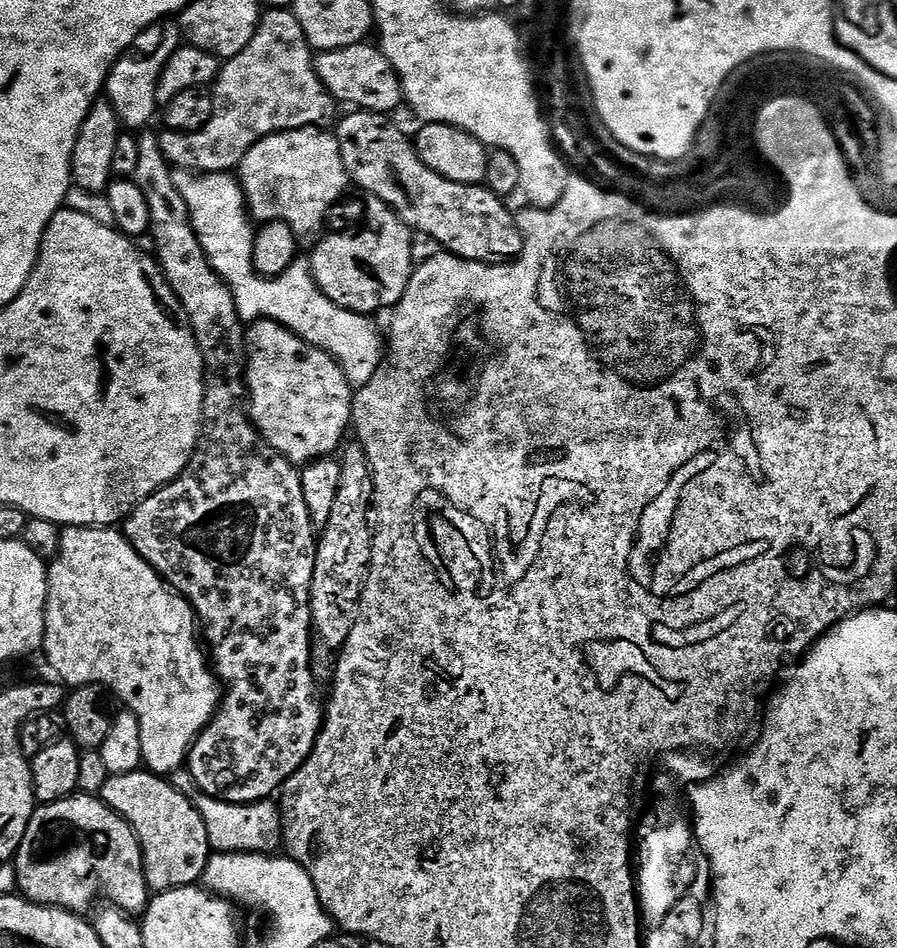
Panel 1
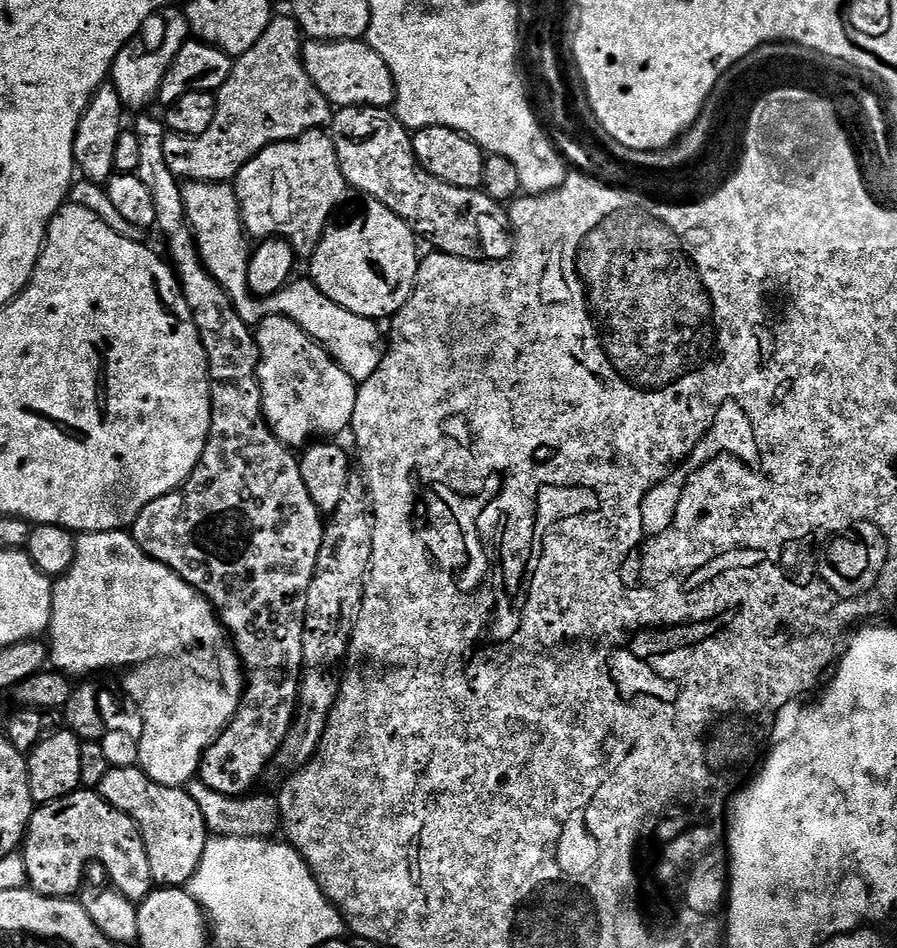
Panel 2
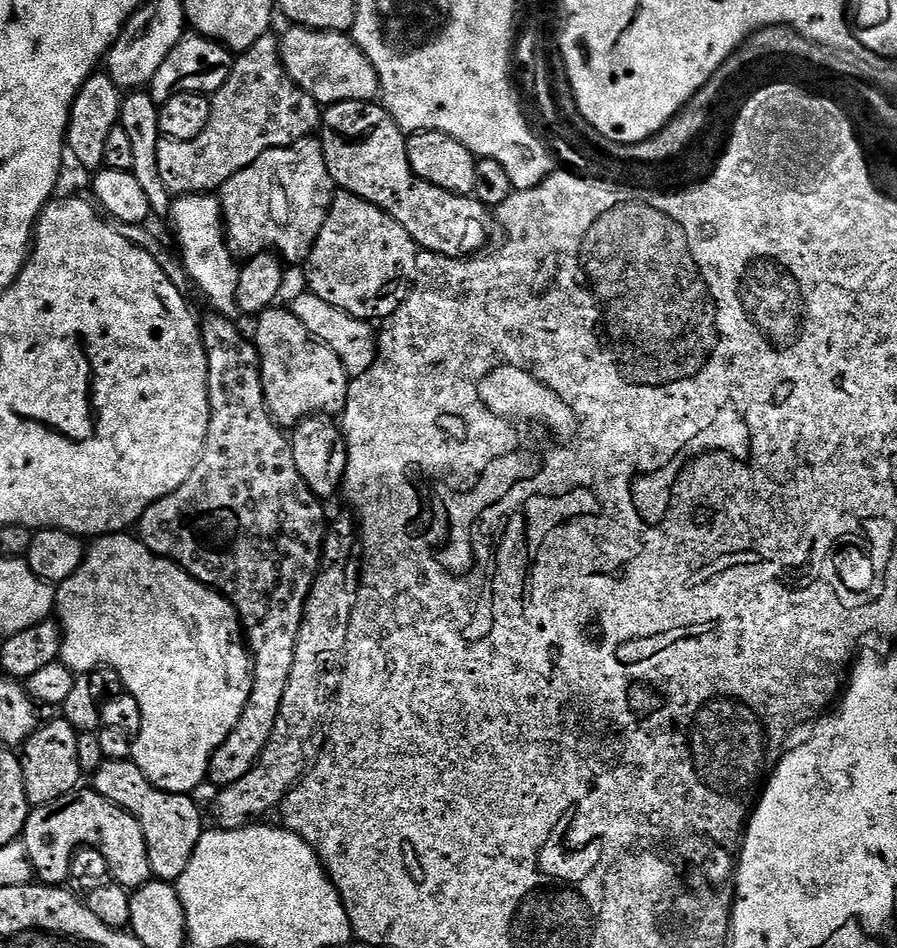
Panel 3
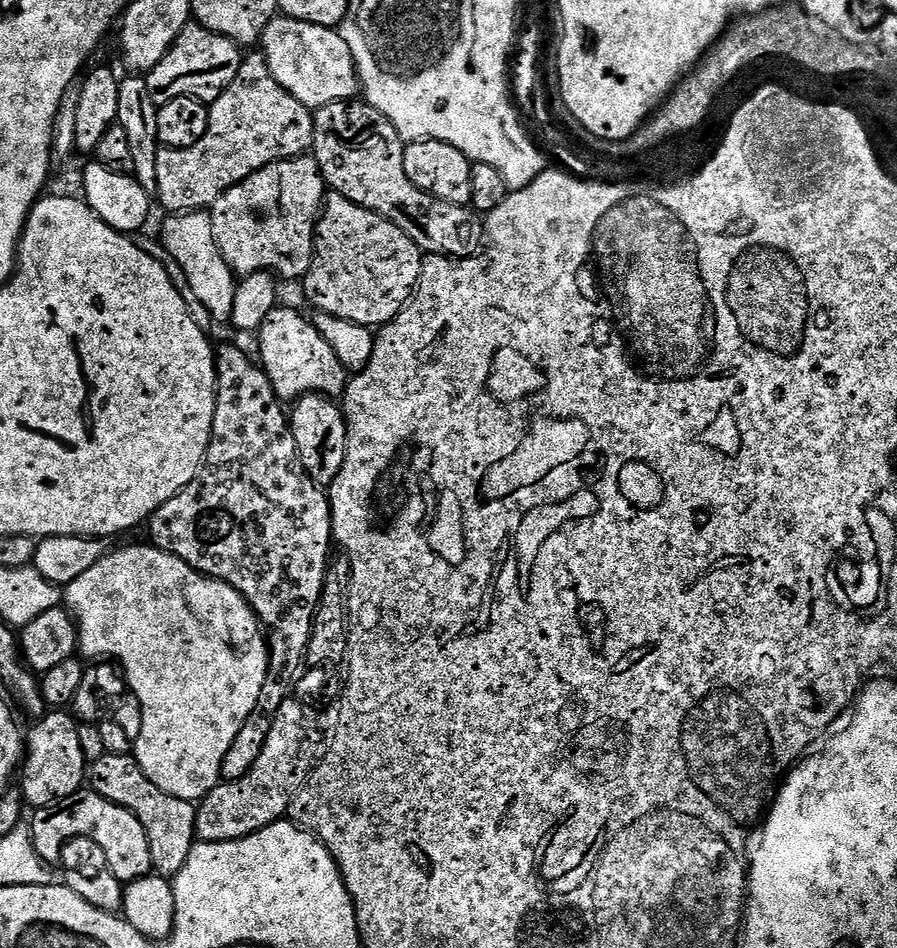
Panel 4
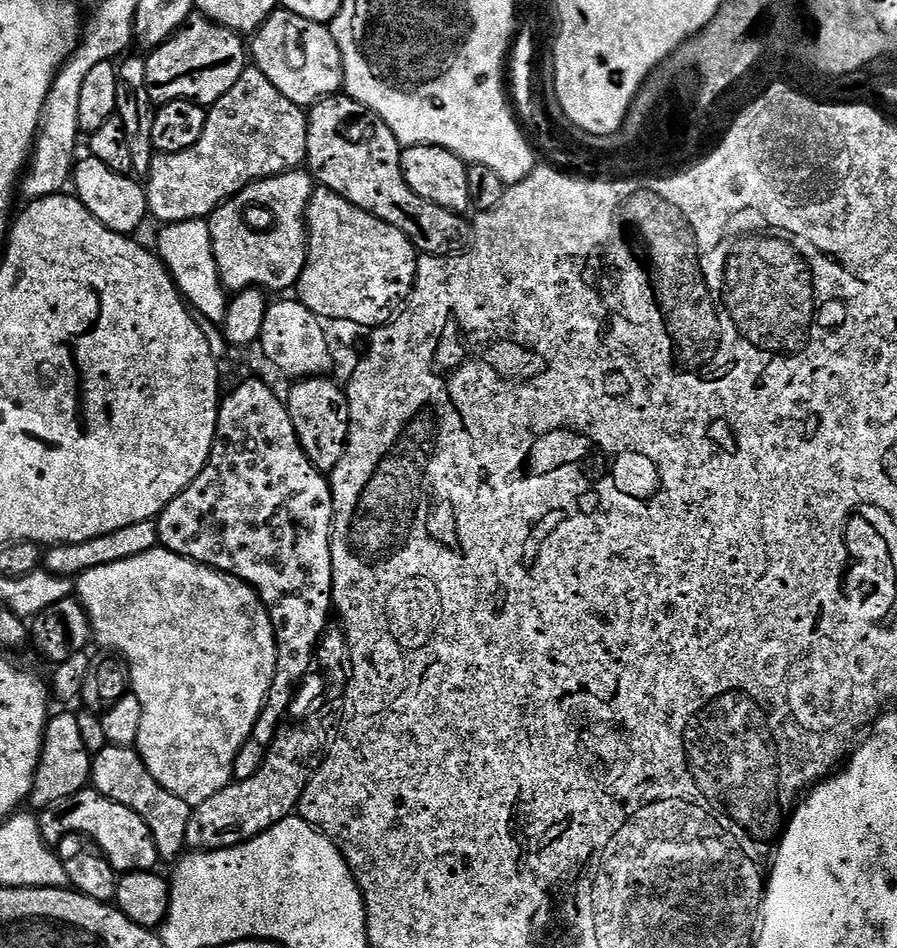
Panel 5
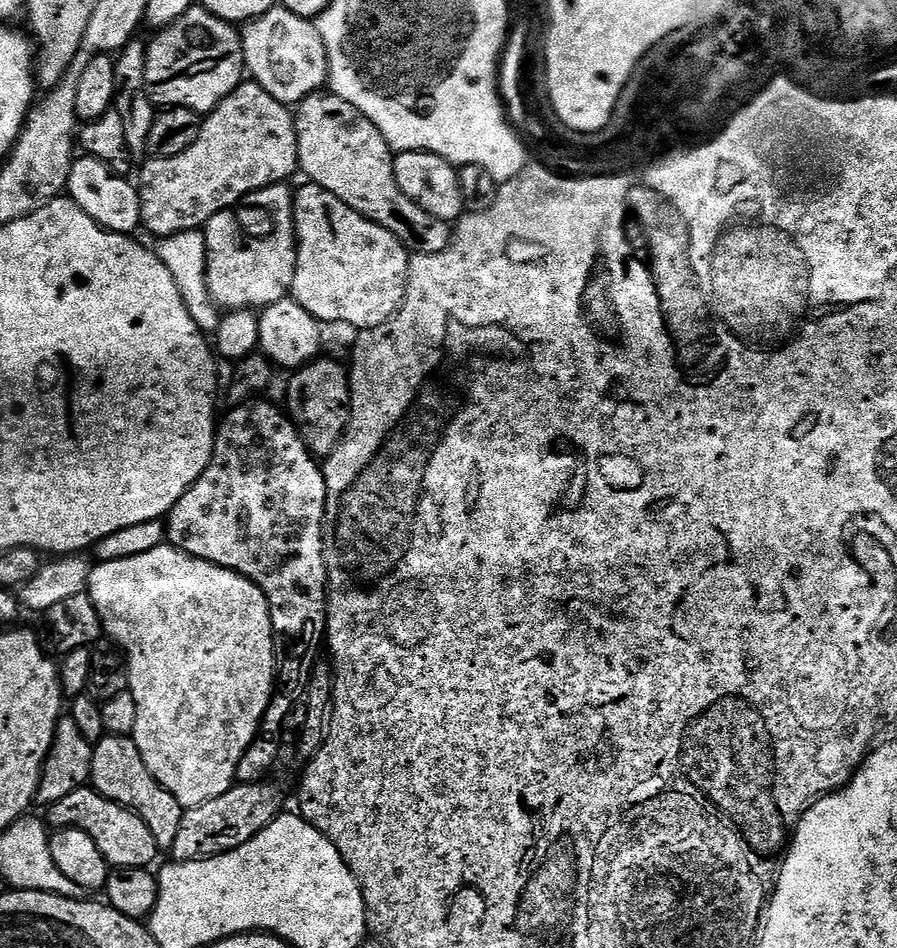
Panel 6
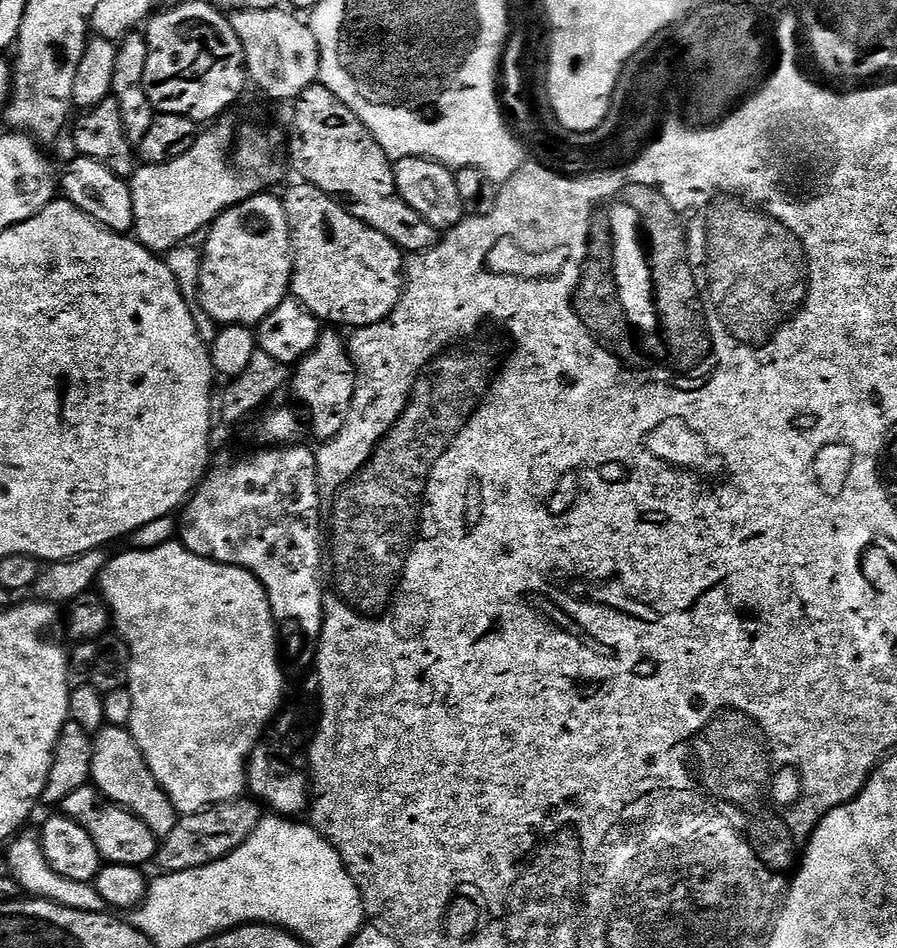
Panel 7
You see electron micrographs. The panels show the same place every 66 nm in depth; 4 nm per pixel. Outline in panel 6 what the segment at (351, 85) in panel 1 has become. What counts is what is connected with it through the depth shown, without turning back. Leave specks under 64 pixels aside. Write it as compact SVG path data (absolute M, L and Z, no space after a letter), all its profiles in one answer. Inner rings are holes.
M277 6L241 29L244 65L251 79L262 86L276 101L299 105L308 96L325 87L328 78L328 52L321 42L315 23Z

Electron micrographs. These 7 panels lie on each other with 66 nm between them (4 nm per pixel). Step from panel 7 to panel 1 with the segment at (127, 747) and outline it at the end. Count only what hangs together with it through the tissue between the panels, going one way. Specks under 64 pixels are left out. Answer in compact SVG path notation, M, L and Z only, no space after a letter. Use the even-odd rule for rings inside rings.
M147 770L127 772L121 776L112 774L98 795L104 805L113 808L134 830L144 855L144 877L153 893L169 892L172 888L187 888L203 877L208 857L214 852L207 840L206 823L203 822L199 810L175 788L171 779Z

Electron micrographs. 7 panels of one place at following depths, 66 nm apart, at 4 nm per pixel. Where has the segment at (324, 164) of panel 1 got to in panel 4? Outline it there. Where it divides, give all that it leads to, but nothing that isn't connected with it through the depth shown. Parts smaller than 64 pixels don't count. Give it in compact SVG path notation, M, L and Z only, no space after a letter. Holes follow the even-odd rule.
M315 155L279 160L238 182L210 209L214 238L237 277L271 272L299 281L310 270L315 254L316 225L326 200L324 176Z

